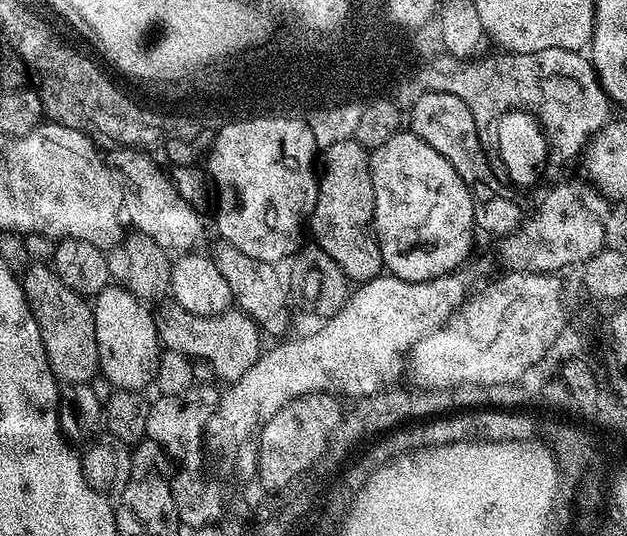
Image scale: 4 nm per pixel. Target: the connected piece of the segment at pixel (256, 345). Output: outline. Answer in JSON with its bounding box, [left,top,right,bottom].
[156,304,262,383]

